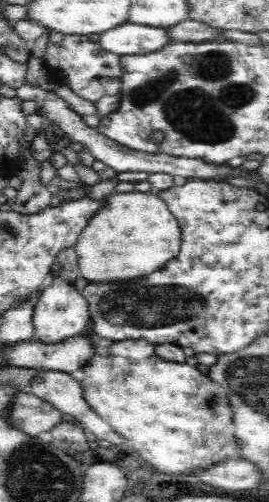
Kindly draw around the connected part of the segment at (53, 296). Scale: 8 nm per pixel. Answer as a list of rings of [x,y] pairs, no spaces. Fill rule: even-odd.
[[[49,279],[44,292],[41,293],[41,299],[37,301],[33,324],[35,327],[34,342],[44,345],[60,344],[71,337],[89,331],[91,315],[88,302],[75,285],[58,279]]]

